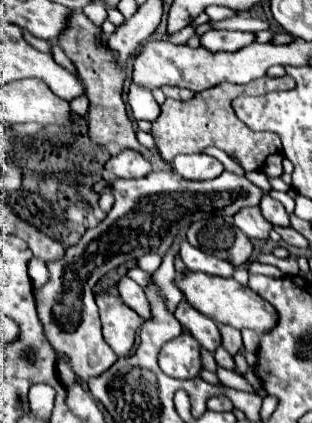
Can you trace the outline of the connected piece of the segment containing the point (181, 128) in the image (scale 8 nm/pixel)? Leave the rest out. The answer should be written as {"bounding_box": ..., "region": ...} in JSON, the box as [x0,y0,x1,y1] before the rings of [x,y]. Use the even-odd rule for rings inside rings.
{"bounding_box":[150,76,296,172],"region":[[[264,76],[264,78],[258,78],[244,86],[230,84],[230,82],[218,84],[214,88],[208,88],[208,90],[196,94],[196,98],[192,102],[178,102],[178,100],[168,98],[160,106],[162,114],[152,122],[150,134],[156,140],[156,148],[166,162],[172,162],[174,156],[178,156],[178,154],[200,154],[208,146],[216,146],[216,148],[224,150],[226,154],[234,156],[238,162],[242,162],[242,168],[246,172],[260,170],[270,154],[282,152],[282,140],[278,140],[278,134],[274,134],[274,132],[248,130],[246,124],[236,120],[236,114],[230,104],[240,94],[258,96],[258,94],[266,94],[272,90],[292,90],[294,86],[296,86],[296,82],[290,76],[282,76],[282,78]]]}

